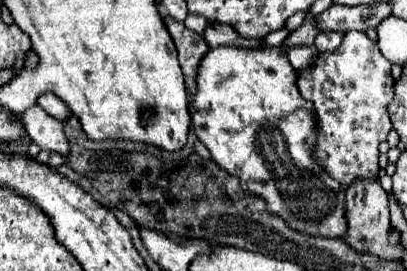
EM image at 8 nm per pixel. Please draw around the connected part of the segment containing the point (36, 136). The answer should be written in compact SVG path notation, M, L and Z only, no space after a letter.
M31 106L17 116L29 134L29 138L43 150L53 150L65 156L69 152L69 142L63 134L63 124L49 116L41 106Z

